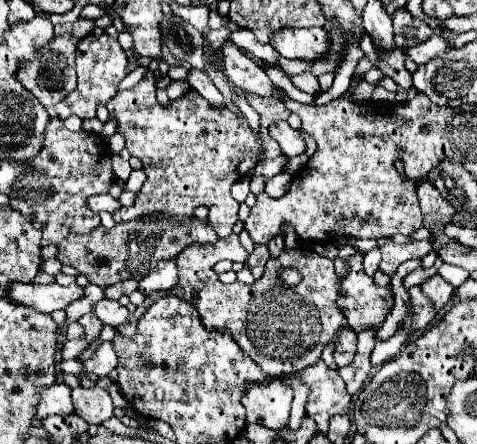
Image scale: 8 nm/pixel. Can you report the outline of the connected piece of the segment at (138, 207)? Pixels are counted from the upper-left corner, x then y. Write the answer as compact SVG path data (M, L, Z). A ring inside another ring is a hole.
M147 72L137 86L117 92L117 96L107 102L107 110L111 116L115 116L117 110L126 148L131 156L137 156L143 162L147 180L131 206L121 206L113 212L113 220L129 222L139 216L167 210L175 220L187 222L193 216L193 210L203 204L209 208L207 222L215 228L217 236L229 236L239 210L239 202L231 198L231 186L247 176L259 162L281 154L279 144L267 136L267 128L275 120L287 120L291 114L281 102L281 94L261 98L257 94L243 92L243 96L249 106L261 114L257 134L249 128L245 116L239 116L229 108L215 108L193 88L179 100L171 100L167 106L161 106L155 98L151 72Z

